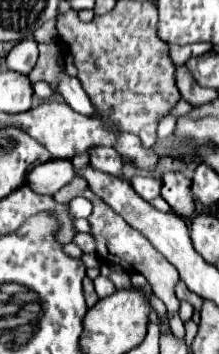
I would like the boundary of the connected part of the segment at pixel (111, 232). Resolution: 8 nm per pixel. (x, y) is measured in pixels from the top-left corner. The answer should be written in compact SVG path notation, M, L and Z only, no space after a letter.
M76 177L68 185L64 185L58 193L54 193L54 199L58 203L70 203L76 195L82 195L82 197L90 199L92 205L94 205L94 211L92 211L92 215L90 215L88 221L92 225L92 237L96 239L96 253L100 255L100 259L104 259L104 261L108 261L112 265L120 265L128 273L142 273L150 281L152 291L164 301L166 309L168 311L178 311L180 301L174 295L174 285L176 285L176 281L180 277L178 277L176 267L172 263L168 263L168 259L160 251L156 251L142 233L138 233L136 229L132 229L118 213L114 213L102 199L98 199L90 191L88 183L82 177Z

